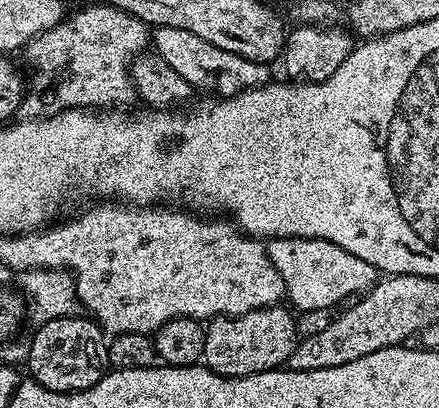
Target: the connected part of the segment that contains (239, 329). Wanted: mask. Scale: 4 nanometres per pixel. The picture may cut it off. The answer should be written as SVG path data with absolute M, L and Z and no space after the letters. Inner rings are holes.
M285 305L265 306L259 310L249 310L243 314L215 318L205 327L206 343L204 344L204 362L212 372L225 378L239 378L252 376L260 372L277 370L285 367L296 348L300 335L298 333L298 319L285 310Z

